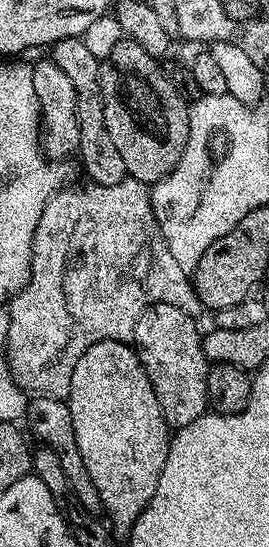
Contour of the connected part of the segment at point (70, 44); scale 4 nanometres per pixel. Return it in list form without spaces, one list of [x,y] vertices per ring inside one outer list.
[[[81,37],[62,39],[50,48],[49,57],[63,70],[65,77],[73,81],[73,89],[77,89],[77,121],[79,122],[79,149],[77,159],[83,162],[86,178],[97,185],[117,185],[128,178],[125,160],[117,145],[113,145],[113,137],[109,137],[109,129],[105,125],[105,109],[103,94],[99,80],[101,60],[89,53],[88,46]]]

